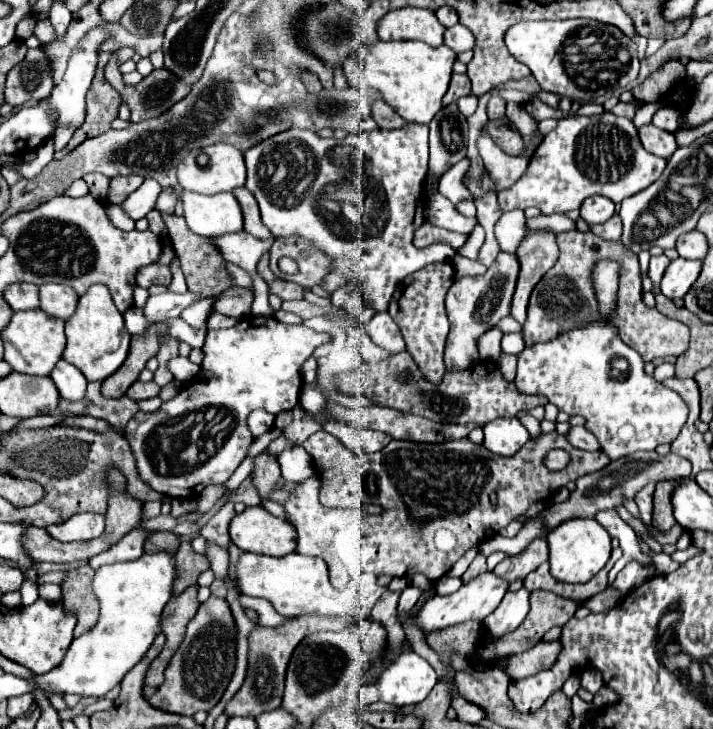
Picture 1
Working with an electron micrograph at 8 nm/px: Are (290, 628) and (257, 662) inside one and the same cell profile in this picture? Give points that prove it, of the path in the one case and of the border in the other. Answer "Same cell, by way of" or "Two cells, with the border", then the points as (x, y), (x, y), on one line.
Same cell, by way of (271, 644)

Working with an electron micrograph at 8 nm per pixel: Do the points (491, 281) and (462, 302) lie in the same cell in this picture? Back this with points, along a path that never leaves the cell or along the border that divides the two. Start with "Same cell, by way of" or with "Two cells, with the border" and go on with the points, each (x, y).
Same cell, by way of (474, 288)

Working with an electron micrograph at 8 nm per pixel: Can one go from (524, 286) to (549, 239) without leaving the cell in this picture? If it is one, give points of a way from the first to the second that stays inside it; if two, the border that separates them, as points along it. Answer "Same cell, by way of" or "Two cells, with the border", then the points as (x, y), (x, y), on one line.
Same cell, by way of (527, 277)

